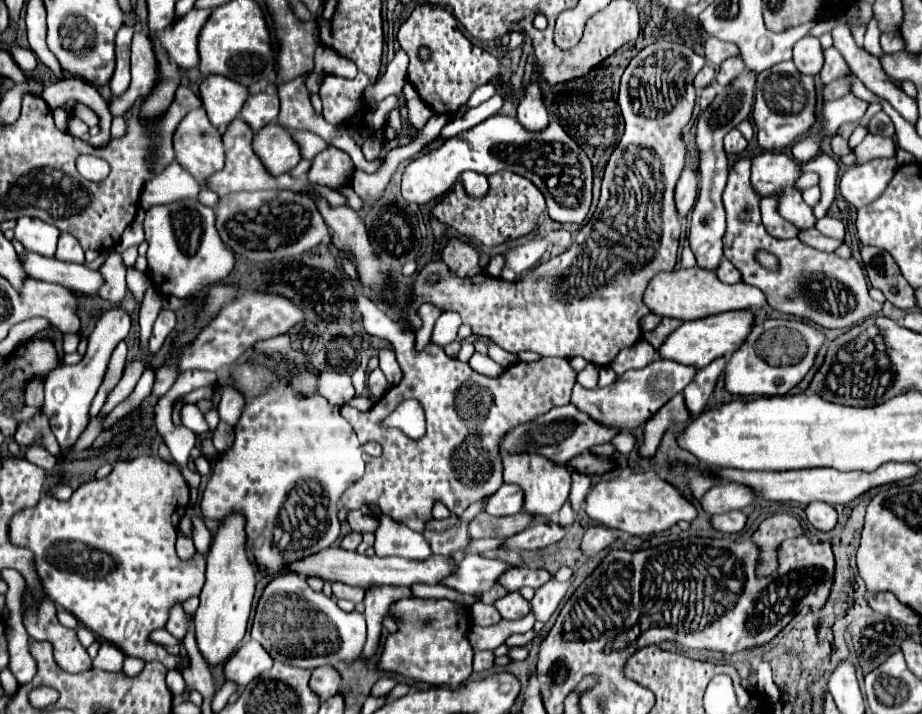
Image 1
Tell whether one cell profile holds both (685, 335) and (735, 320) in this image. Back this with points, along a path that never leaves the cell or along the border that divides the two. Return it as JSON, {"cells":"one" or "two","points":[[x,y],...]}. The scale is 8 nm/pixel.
{"cells":"one","points":[[735,321]]}

